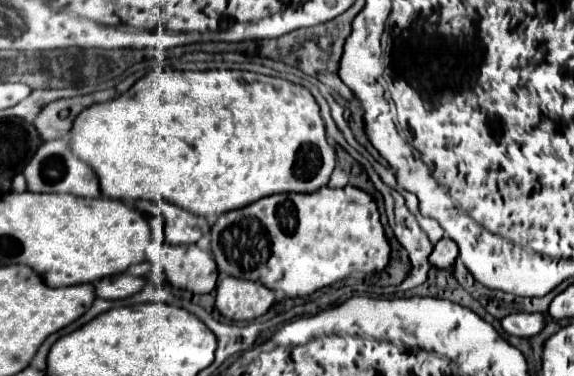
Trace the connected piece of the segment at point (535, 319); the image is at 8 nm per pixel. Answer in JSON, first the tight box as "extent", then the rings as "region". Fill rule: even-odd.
{"extent":[501,313,545,339],"region":[[[513,313],[501,319],[501,327],[505,333],[521,337],[521,339],[531,339],[539,335],[545,329],[545,315],[543,313]]]}

